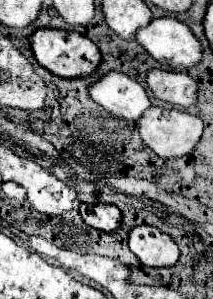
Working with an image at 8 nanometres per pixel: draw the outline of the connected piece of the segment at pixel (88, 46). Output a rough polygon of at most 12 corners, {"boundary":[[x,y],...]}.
{"boundary":[[37,30],[39,64],[61,78],[87,78],[99,48],[75,30]]}

